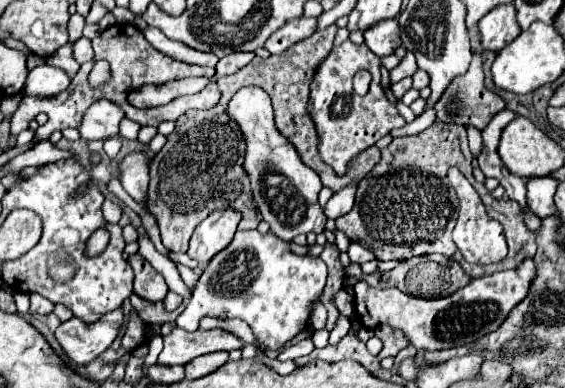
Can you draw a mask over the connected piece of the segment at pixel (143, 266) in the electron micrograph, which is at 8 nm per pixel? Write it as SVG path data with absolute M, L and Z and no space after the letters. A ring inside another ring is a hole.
M134 254L128 258L128 264L134 270L134 292L138 296L152 300L152 302L158 302L168 294L168 286L164 282L162 274L156 272L144 256Z

